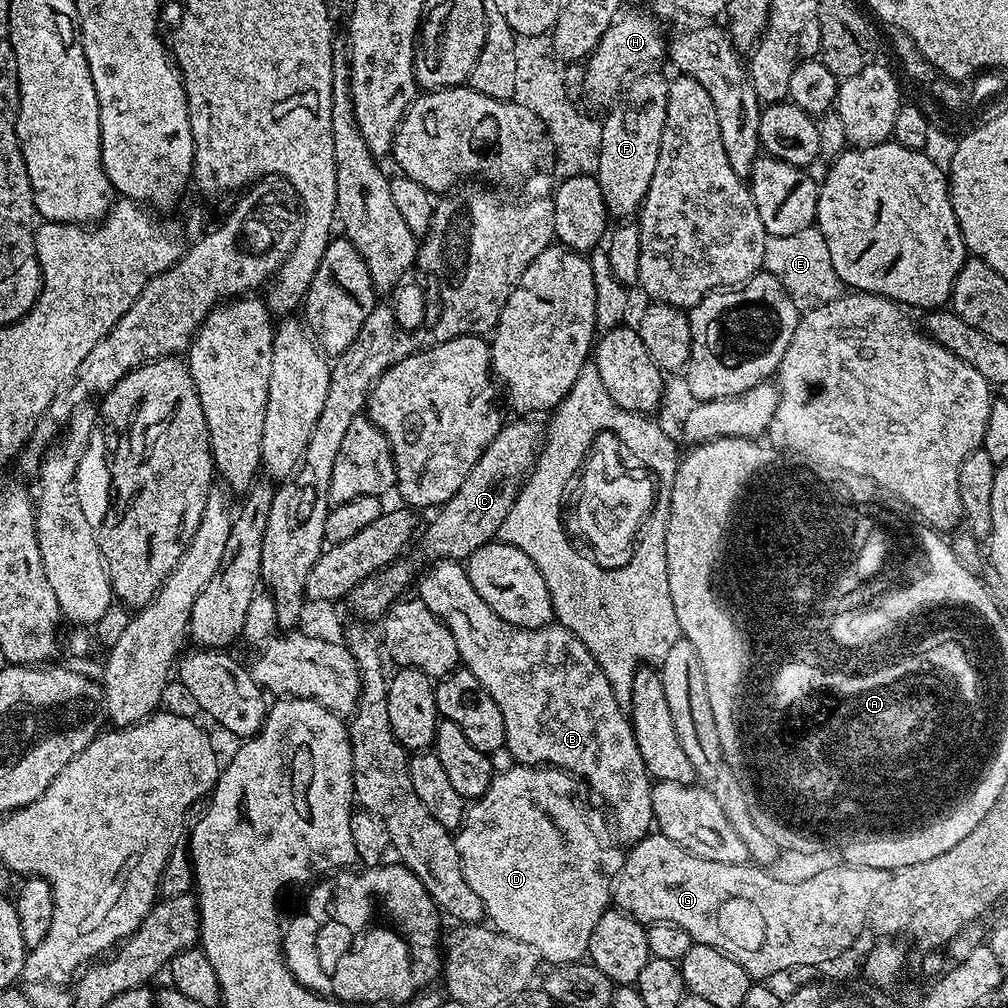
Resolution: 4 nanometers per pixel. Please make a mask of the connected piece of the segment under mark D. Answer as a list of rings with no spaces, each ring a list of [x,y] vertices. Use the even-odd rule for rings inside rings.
[[[551,766],[512,767],[516,768],[497,771],[486,794],[467,805],[464,820],[454,832],[460,869],[474,894],[482,898],[493,929],[528,943],[540,958],[549,960],[549,965],[575,964],[587,957],[590,934],[613,903],[614,885],[624,871],[626,852],[610,827],[605,809],[595,808],[580,793],[577,777]]]

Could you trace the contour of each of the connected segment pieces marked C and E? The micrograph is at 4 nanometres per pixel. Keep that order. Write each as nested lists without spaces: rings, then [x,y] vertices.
[[[516,418],[513,424],[505,423],[490,446],[486,446],[482,458],[474,462],[474,470],[466,474],[466,482],[458,486],[458,494],[433,515],[437,516],[424,532],[424,552],[429,561],[466,562],[476,550],[499,537],[502,522],[506,522],[506,514],[510,514],[510,506],[514,506],[542,447],[541,425],[539,428],[532,420],[535,419]]]
[[[813,226],[794,235],[769,236],[763,254],[763,269],[782,282],[790,294],[791,301],[800,313],[810,311],[818,305],[840,299],[846,286],[837,276],[827,249],[826,238],[819,228]]]

